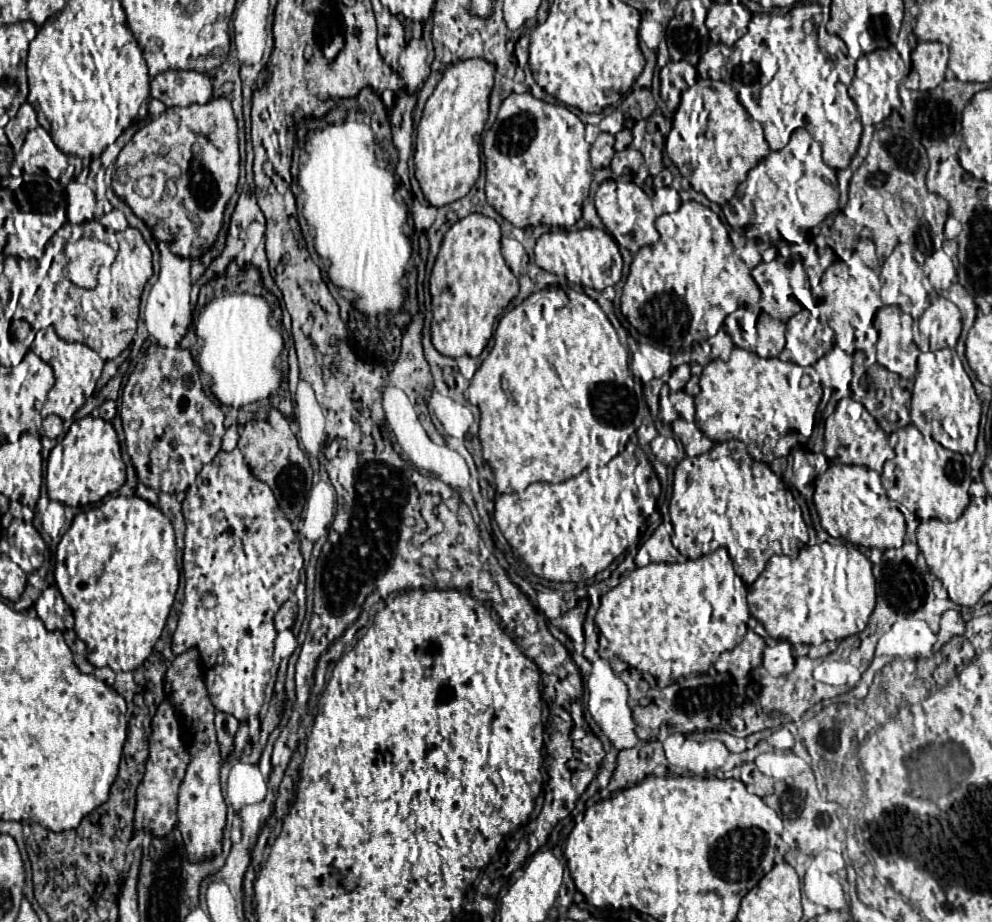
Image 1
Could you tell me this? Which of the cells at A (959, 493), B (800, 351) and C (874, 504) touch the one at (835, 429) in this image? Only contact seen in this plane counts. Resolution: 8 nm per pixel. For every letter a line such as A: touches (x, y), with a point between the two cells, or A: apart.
A: touches (889, 459)
B: apart
C: touches (856, 465)

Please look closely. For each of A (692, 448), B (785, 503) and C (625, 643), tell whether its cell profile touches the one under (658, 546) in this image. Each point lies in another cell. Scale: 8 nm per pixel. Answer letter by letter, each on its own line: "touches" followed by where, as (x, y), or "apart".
A: apart
B: touches (676, 548)
C: touches (662, 562)

